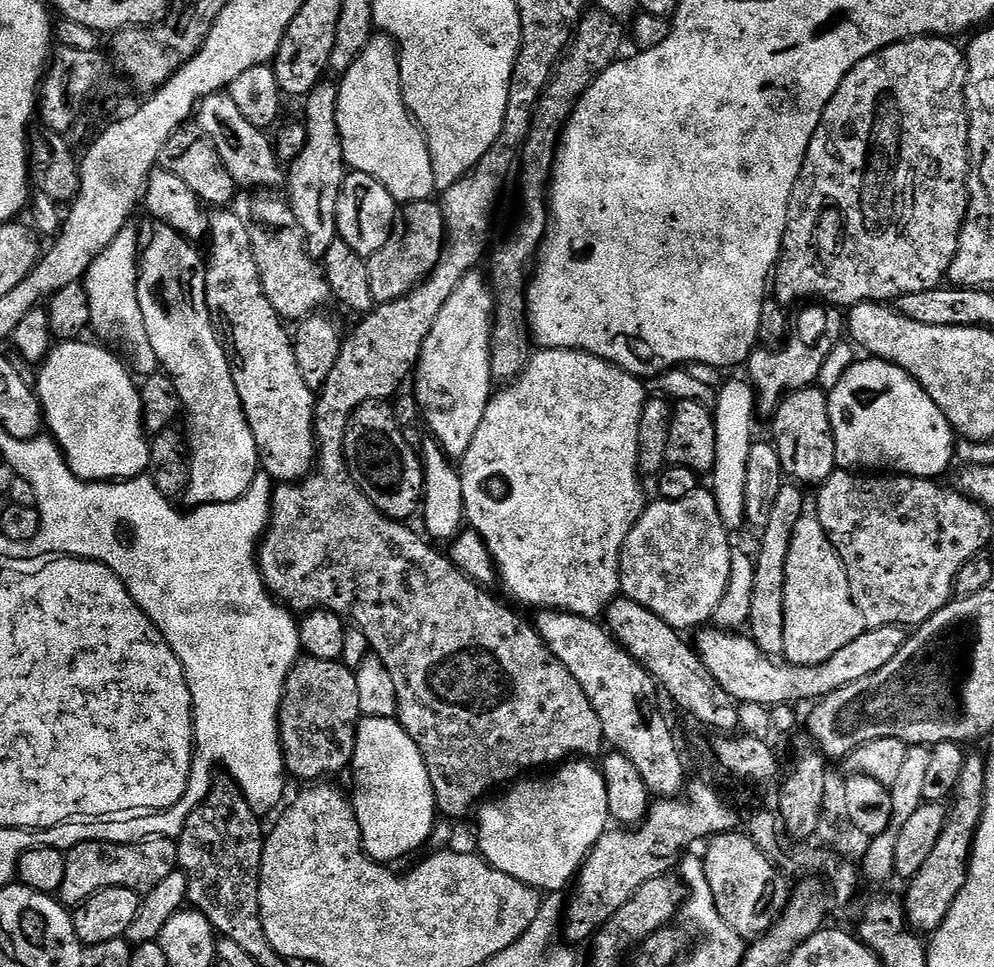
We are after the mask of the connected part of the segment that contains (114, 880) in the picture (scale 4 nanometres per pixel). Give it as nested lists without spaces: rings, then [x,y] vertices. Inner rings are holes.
[[[166,836],[137,840],[134,844],[115,844],[105,840],[76,844],[66,852],[66,875],[62,878],[58,899],[65,908],[71,910],[86,902],[86,898],[98,890],[106,890],[110,886],[129,888],[141,894],[148,892],[177,871],[180,859],[176,845],[175,839]]]

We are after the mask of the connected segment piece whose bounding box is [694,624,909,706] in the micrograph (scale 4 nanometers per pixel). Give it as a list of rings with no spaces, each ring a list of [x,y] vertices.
[[[899,624],[868,628],[850,646],[842,646],[834,658],[826,658],[826,662],[814,666],[777,662],[752,641],[751,636],[736,630],[704,626],[695,633],[694,647],[702,658],[706,670],[718,678],[718,686],[726,690],[732,699],[745,704],[758,702],[773,706],[775,704],[799,705],[799,700],[819,701],[834,694],[834,690],[842,690],[842,686],[850,686],[850,682],[858,682],[858,678],[866,678],[877,670],[882,670],[886,662],[891,662],[894,654],[902,650],[908,641],[909,633]]]

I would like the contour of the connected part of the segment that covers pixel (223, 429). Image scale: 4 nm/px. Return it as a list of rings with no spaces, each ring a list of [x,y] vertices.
[[[156,226],[152,237],[146,240],[140,258],[140,277],[138,278],[138,302],[142,306],[142,318],[146,334],[154,354],[158,354],[160,368],[172,377],[178,386],[178,398],[183,415],[188,416],[188,451],[192,453],[190,482],[187,492],[183,493],[189,509],[199,508],[202,504],[221,504],[234,502],[250,490],[256,473],[261,471],[258,446],[250,430],[250,422],[242,410],[242,398],[234,386],[232,367],[224,352],[223,339],[213,321],[212,311],[206,302],[206,260],[195,243],[185,240],[173,230]]]

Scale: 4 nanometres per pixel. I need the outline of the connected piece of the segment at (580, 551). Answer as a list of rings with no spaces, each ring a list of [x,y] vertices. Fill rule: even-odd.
[[[540,348],[533,351],[523,372],[507,386],[501,388],[504,389],[501,392],[499,389],[486,406],[486,414],[482,414],[482,423],[474,433],[474,442],[470,442],[466,454],[458,464],[467,523],[487,542],[488,549],[492,552],[492,558],[496,562],[499,579],[502,584],[504,580],[510,595],[524,604],[529,604],[532,610],[555,610],[589,618],[599,617],[599,612],[601,615],[608,605],[621,595],[620,555],[622,546],[646,507],[644,488],[640,485],[642,473],[640,471],[640,451],[638,450],[638,426],[642,422],[642,410],[646,399],[645,381],[639,376],[631,376],[617,364],[612,364],[609,360],[603,360],[589,352],[579,352],[573,348]],[[495,480],[505,480],[508,483],[508,493],[505,496],[495,496],[488,489]]]

